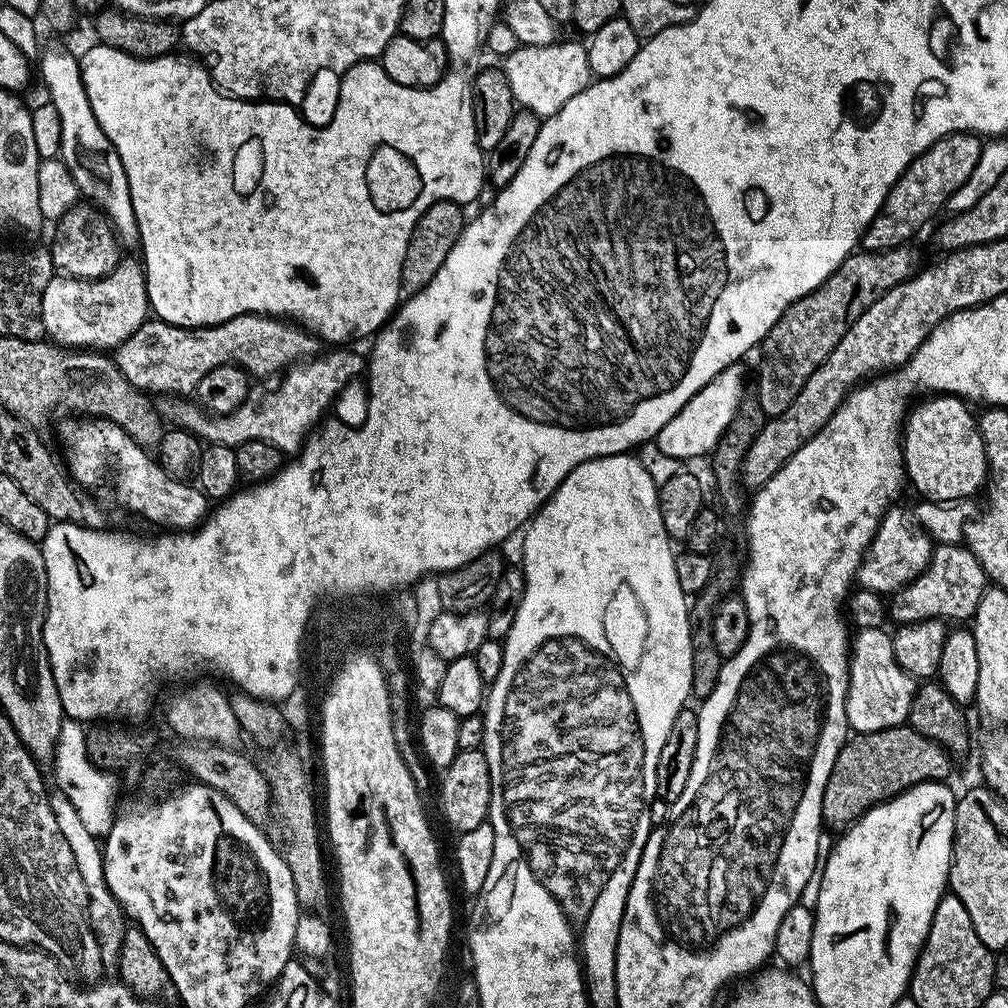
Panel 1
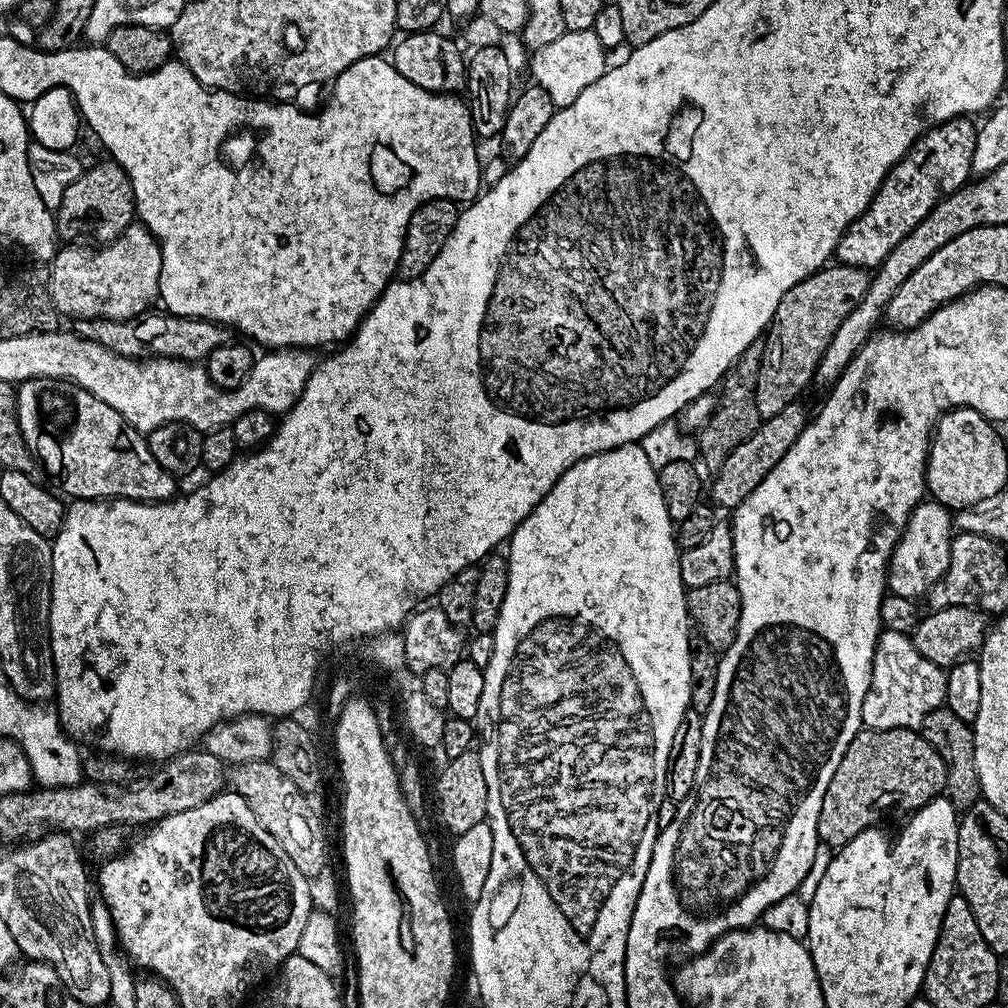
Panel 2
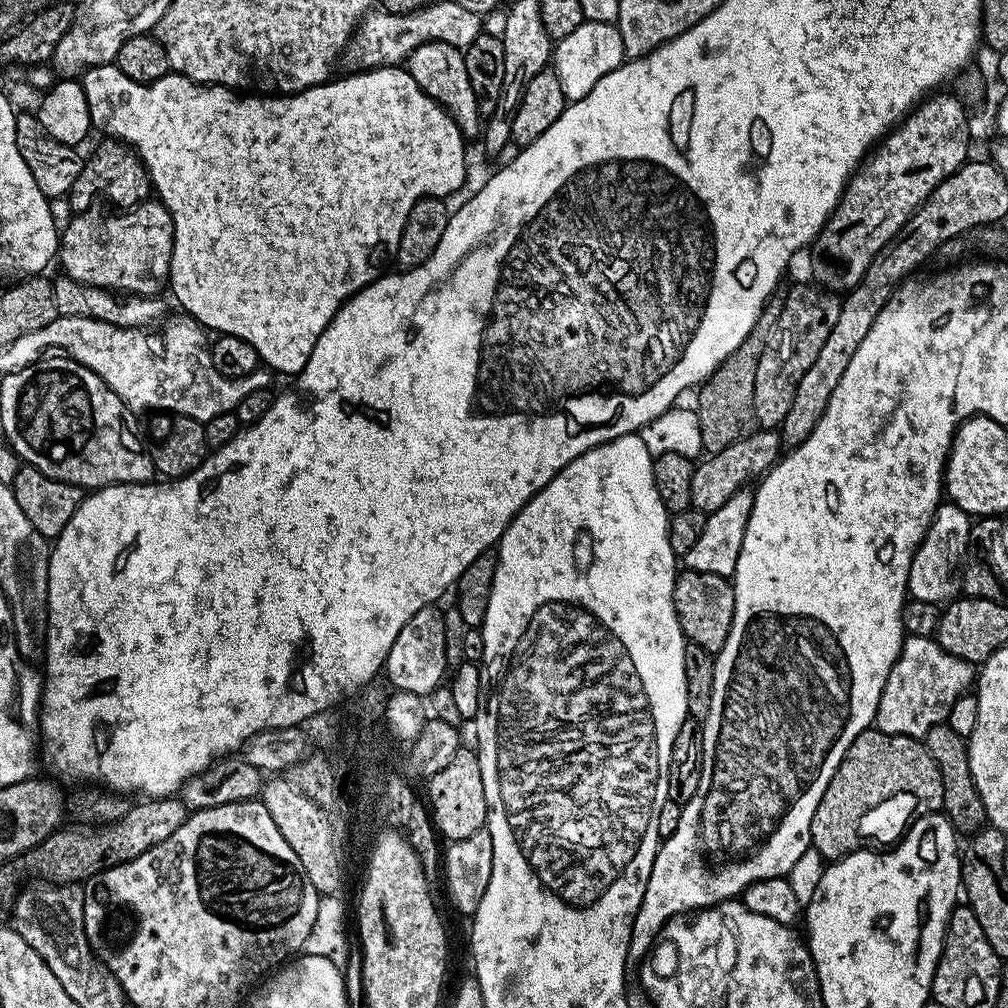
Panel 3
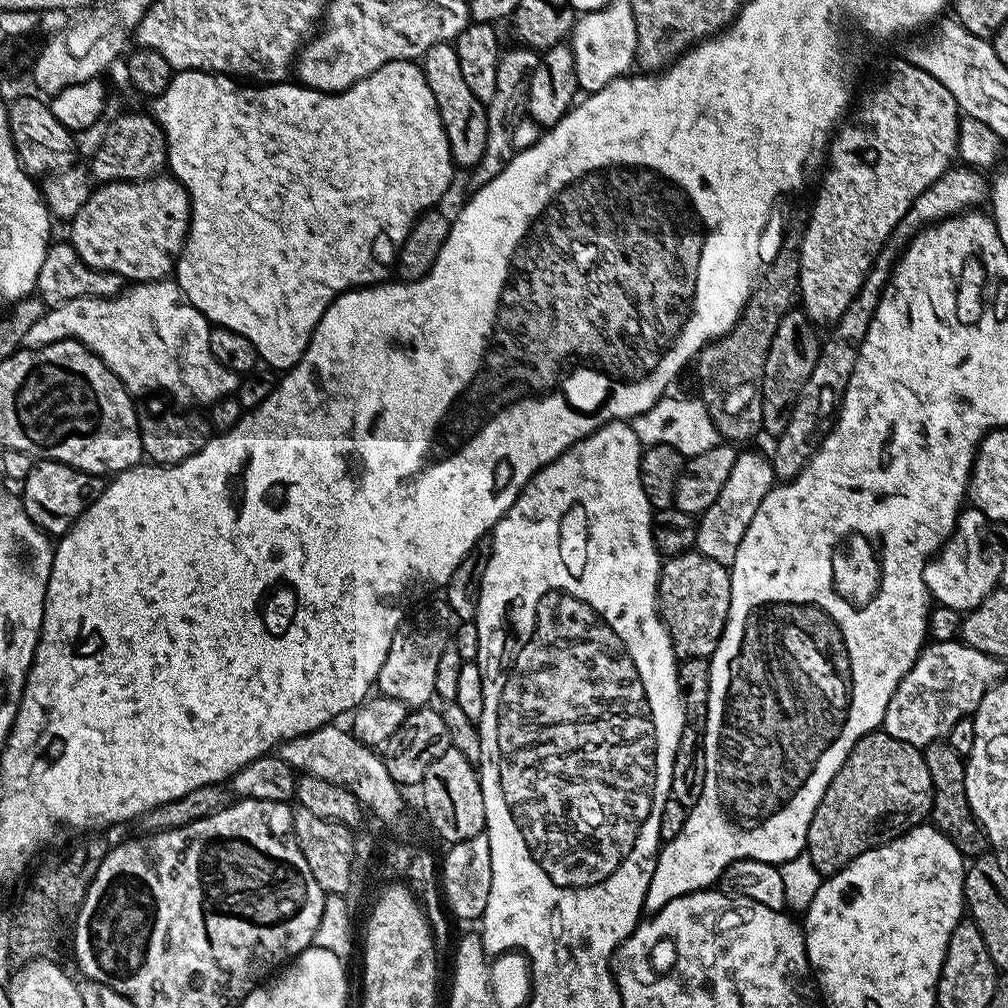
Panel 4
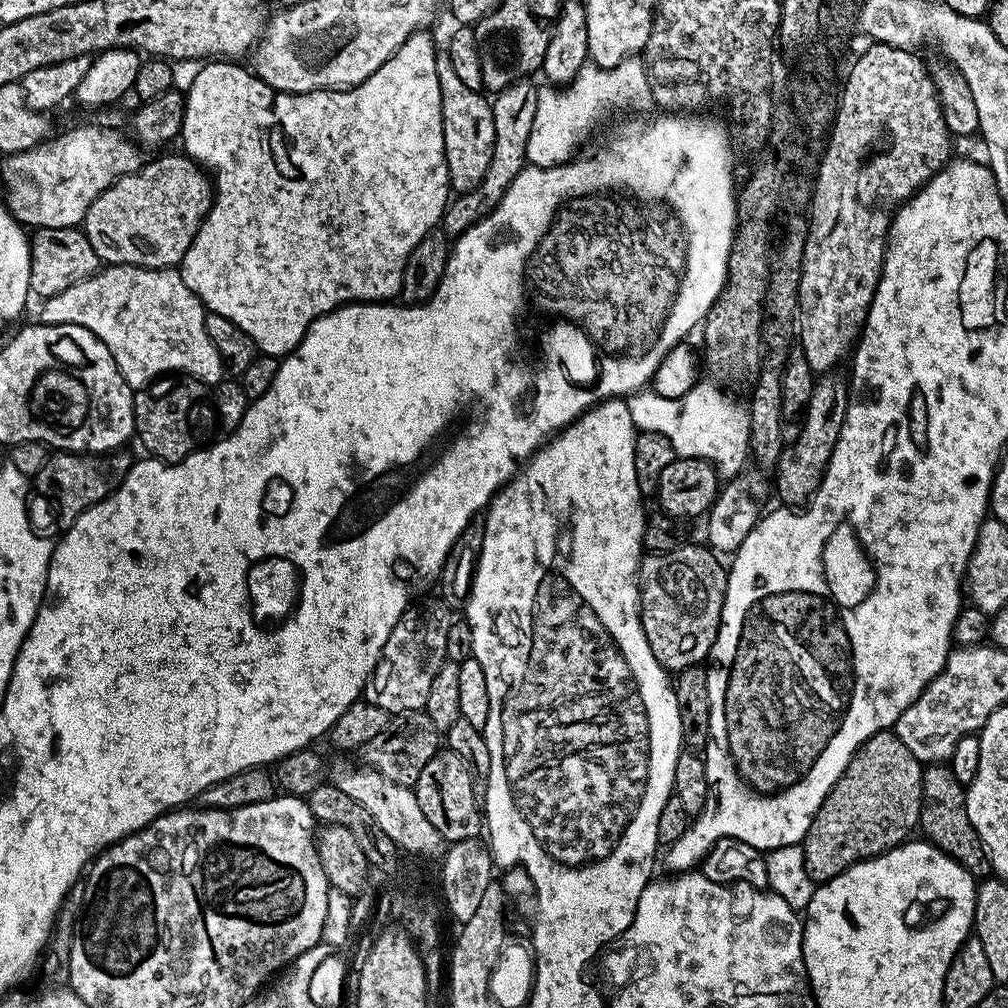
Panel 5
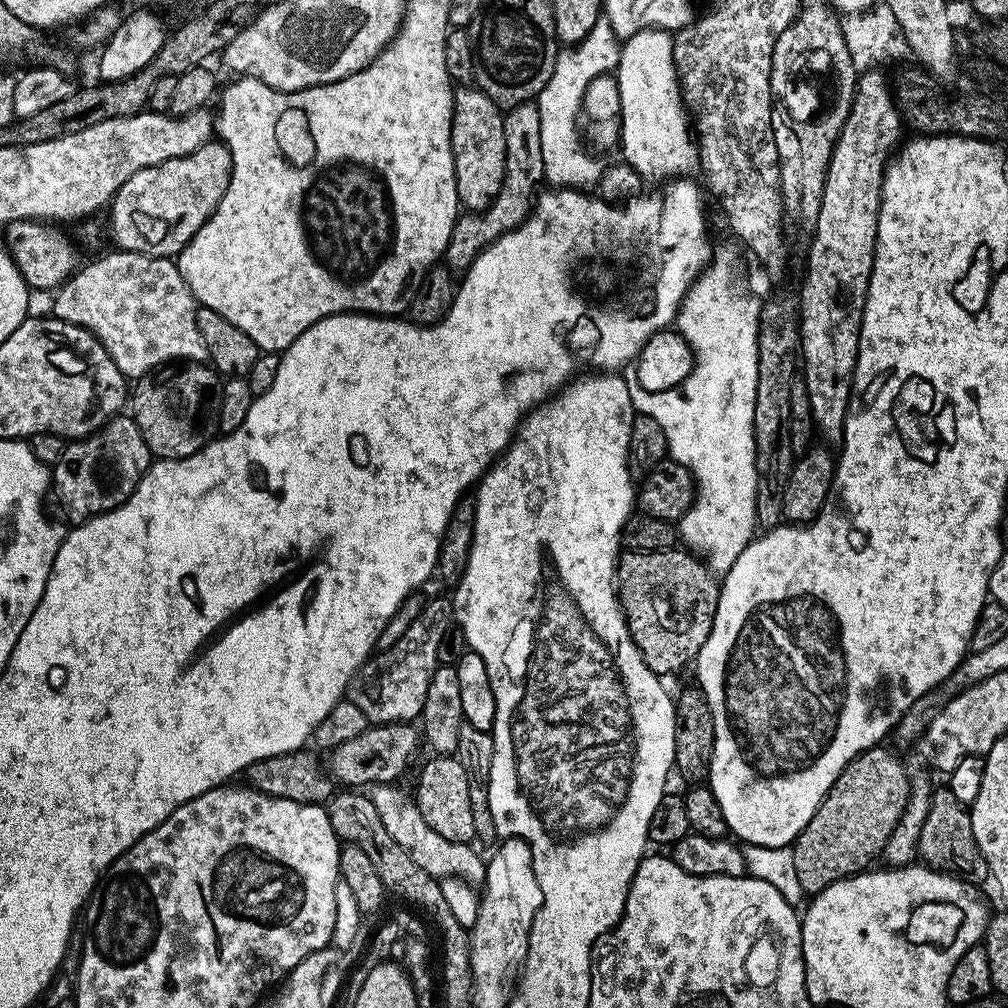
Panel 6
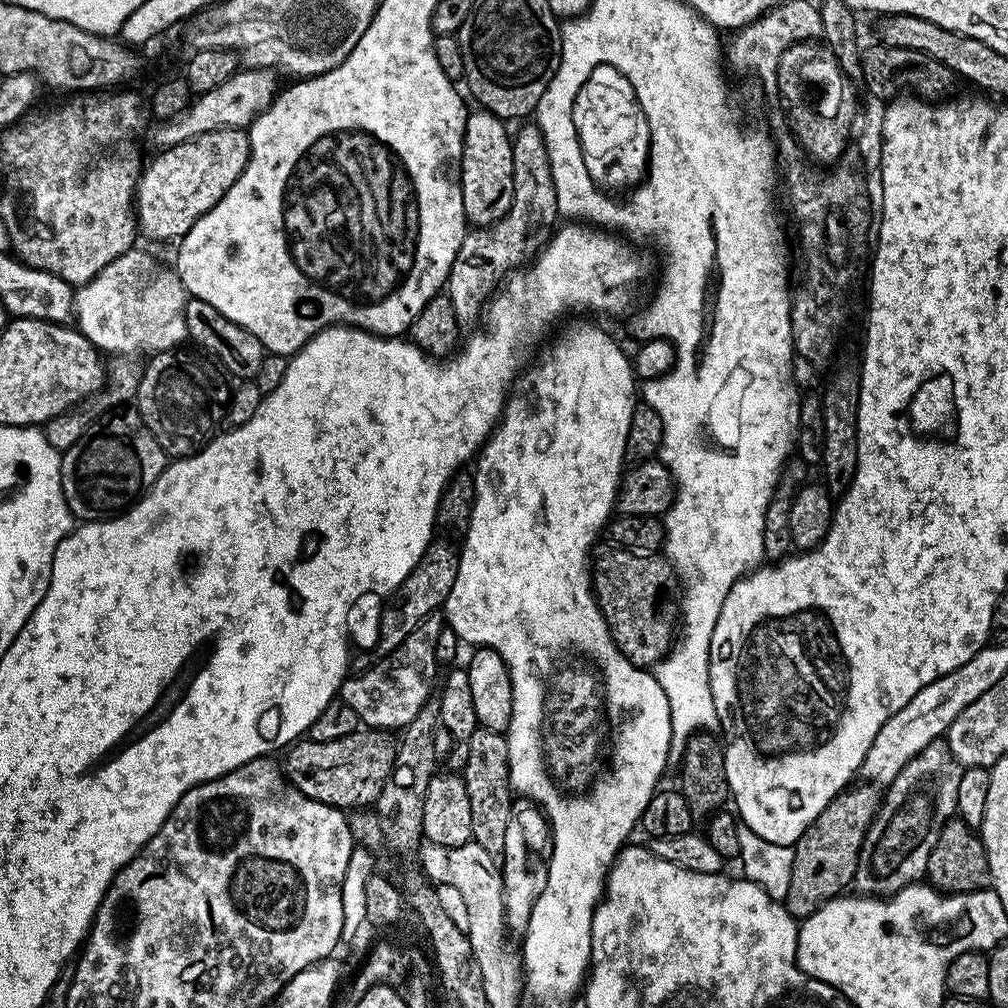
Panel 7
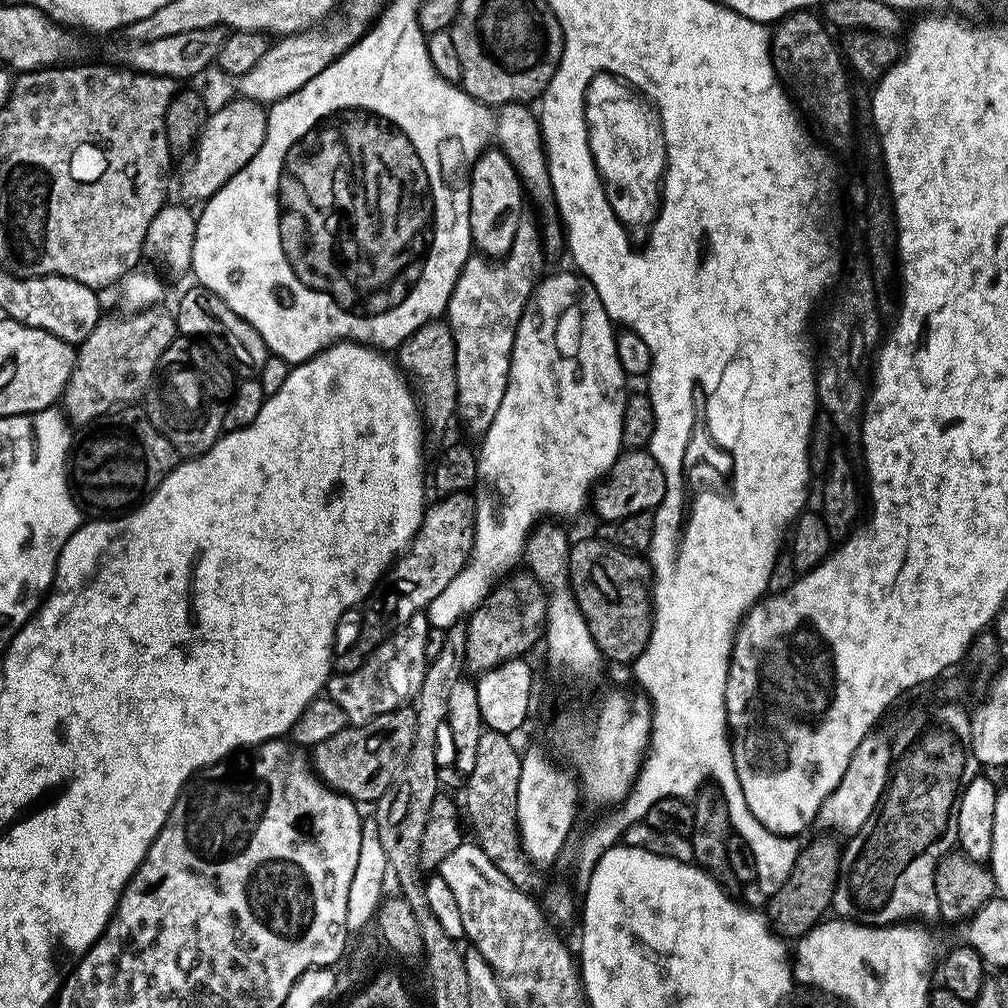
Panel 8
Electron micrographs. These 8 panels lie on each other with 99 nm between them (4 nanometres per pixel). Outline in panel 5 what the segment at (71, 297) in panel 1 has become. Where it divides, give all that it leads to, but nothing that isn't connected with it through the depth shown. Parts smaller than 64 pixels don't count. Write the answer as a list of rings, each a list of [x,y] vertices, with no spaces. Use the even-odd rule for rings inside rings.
[[[186,154],[160,156],[136,172],[114,181],[86,210],[82,231],[94,246],[94,254],[105,265],[133,264],[139,268],[171,268],[179,265],[194,242],[208,211],[212,208],[214,184],[209,173]]]

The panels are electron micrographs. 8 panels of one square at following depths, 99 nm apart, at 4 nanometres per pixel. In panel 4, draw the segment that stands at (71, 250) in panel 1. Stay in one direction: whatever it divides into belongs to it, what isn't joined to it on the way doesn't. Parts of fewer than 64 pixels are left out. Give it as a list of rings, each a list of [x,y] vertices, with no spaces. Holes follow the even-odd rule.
[[[128,112],[125,116],[116,116],[108,124],[96,153],[92,156],[90,176],[96,182],[113,180],[150,180],[165,171],[168,162],[168,143],[160,125],[151,115],[139,116]]]

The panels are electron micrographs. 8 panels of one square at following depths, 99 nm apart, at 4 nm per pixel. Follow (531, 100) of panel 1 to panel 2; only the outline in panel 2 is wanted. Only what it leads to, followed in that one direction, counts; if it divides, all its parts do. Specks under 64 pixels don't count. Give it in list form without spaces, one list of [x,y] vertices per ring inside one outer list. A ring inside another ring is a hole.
[[[578,30],[577,32],[564,32],[562,38],[554,38],[550,46],[542,46],[531,53],[532,76],[535,87],[546,90],[550,98],[556,103],[557,109],[570,106],[590,82],[598,82],[606,71],[604,56],[606,50],[602,42],[598,42],[598,34],[595,30]]]

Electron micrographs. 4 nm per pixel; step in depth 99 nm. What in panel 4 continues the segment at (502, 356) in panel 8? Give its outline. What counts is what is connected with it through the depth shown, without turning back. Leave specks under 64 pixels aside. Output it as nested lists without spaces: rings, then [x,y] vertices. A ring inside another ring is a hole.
[[[527,46],[519,47],[512,48],[509,52],[507,49],[500,57],[498,90],[494,90],[494,98],[490,98],[490,102],[486,106],[488,109],[488,117],[486,118],[486,154],[482,154],[482,158],[470,172],[470,176],[472,176],[471,187],[473,189],[486,186],[486,182],[498,178],[498,174],[502,174],[502,170],[506,170],[506,166],[512,160],[516,148],[514,130],[518,130],[518,122],[522,122],[526,118],[530,78],[532,77],[532,69],[536,68],[540,61],[540,52]]]

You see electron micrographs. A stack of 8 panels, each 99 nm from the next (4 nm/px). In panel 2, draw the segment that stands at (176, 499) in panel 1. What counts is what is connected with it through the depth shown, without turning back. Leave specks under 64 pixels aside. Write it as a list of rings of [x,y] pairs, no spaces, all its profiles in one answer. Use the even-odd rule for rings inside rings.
[[[36,376],[32,380],[21,380],[16,388],[16,417],[22,430],[22,438],[33,457],[52,476],[60,479],[59,491],[65,497],[77,500],[140,500],[143,504],[160,504],[177,495],[177,477],[171,476],[150,454],[148,441],[134,426],[130,426],[114,410],[106,406],[85,388],[77,388],[66,380],[54,380]]]

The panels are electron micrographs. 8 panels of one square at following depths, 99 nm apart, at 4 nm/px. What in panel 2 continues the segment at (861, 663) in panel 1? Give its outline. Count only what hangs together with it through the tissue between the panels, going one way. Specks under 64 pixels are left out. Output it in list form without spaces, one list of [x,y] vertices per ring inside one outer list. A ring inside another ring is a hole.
[[[881,631],[872,659],[870,690],[866,690],[866,702],[862,702],[863,727],[874,730],[919,729],[926,714],[945,707],[947,681],[947,671],[930,662],[930,658],[922,658],[911,636]]]

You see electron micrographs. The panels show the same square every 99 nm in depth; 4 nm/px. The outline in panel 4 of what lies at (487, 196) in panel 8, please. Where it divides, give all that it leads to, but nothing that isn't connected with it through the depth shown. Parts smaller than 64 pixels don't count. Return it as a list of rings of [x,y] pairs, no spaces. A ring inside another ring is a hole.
[[[455,43],[435,44],[426,50],[422,57],[424,77],[430,86],[430,94],[434,94],[434,102],[438,106],[438,114],[442,118],[442,126],[446,130],[446,138],[450,146],[453,165],[460,164],[465,170],[476,167],[477,162],[486,154],[486,118],[488,109],[478,102],[474,94],[462,79],[462,69],[458,62]]]

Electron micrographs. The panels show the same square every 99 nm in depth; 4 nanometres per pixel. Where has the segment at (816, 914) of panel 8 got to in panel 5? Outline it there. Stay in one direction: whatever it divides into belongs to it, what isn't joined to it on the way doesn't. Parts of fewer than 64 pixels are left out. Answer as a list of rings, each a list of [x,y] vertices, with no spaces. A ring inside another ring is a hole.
[[[895,731],[876,732],[866,742],[862,742],[862,746],[850,758],[846,770],[842,770],[838,782],[834,782],[826,794],[822,806],[812,815],[810,830],[802,841],[806,874],[810,874],[817,885],[822,885],[860,860],[881,856],[883,852],[889,852],[891,848],[905,843],[917,831],[920,823],[920,807],[924,805],[923,777],[922,761],[910,754],[906,742],[899,740]]]

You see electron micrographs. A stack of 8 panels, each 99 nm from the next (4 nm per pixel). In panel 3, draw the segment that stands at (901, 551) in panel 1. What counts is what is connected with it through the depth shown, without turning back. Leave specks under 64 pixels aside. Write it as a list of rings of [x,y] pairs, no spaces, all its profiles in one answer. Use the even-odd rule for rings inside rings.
[[[941,502],[938,505],[924,535],[924,541],[920,543],[910,562],[908,595],[911,599],[943,605],[957,595],[958,577],[962,572],[964,553],[968,550],[968,535],[973,523],[973,517],[956,504]]]

